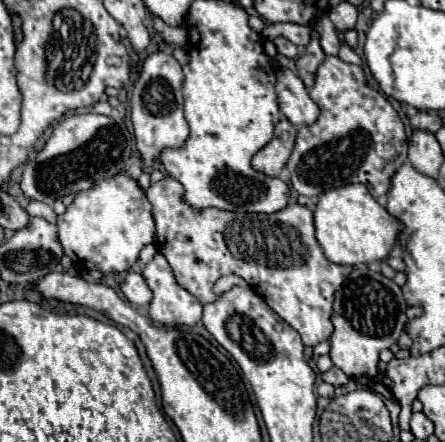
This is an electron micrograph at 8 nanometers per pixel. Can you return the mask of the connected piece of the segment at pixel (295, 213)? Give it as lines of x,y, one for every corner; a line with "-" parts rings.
164,178
158,184
152,184
146,190
146,196
152,204
152,216
156,224
156,248
172,266
176,282
194,294
202,304
214,302
220,296
214,292
214,284
224,276
240,276
282,320
286,320
302,338
306,346
316,346
332,336
332,300
334,292
342,286
346,276
352,272
350,266
340,266
330,262
320,242
316,240
314,212
300,204
290,204
274,214
246,214
246,212
224,212
208,208
202,212
192,210
182,202
180,184
172,178

